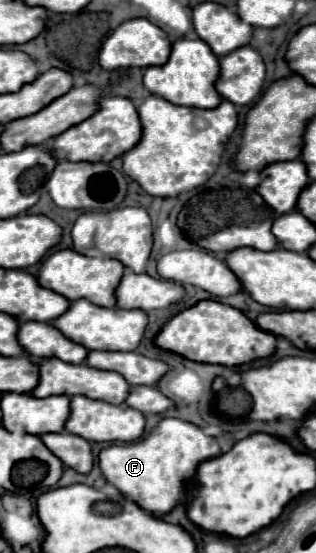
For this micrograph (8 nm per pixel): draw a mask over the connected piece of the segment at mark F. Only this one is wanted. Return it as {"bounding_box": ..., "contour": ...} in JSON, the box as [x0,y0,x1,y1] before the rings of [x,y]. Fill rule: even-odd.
{"bounding_box":[99,417,221,513],"contour":[[[167,417],[167,419],[161,419],[159,425],[147,437],[143,437],[139,441],[125,443],[125,445],[109,445],[109,447],[101,449],[99,469],[101,469],[103,477],[107,479],[107,483],[117,487],[125,497],[135,501],[141,509],[145,509],[149,513],[169,513],[175,507],[175,503],[185,495],[185,485],[191,483],[191,479],[195,477],[195,469],[199,467],[199,463],[207,461],[211,457],[217,457],[219,453],[221,453],[221,449],[219,449],[219,443],[215,437],[205,435],[193,423]]]}

